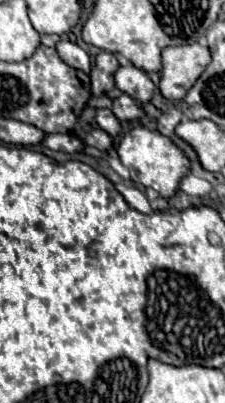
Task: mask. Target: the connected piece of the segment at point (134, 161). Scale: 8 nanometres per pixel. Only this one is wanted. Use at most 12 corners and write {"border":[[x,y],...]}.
{"border":[[143,126],[117,144],[133,182],[171,198],[189,160]]}

